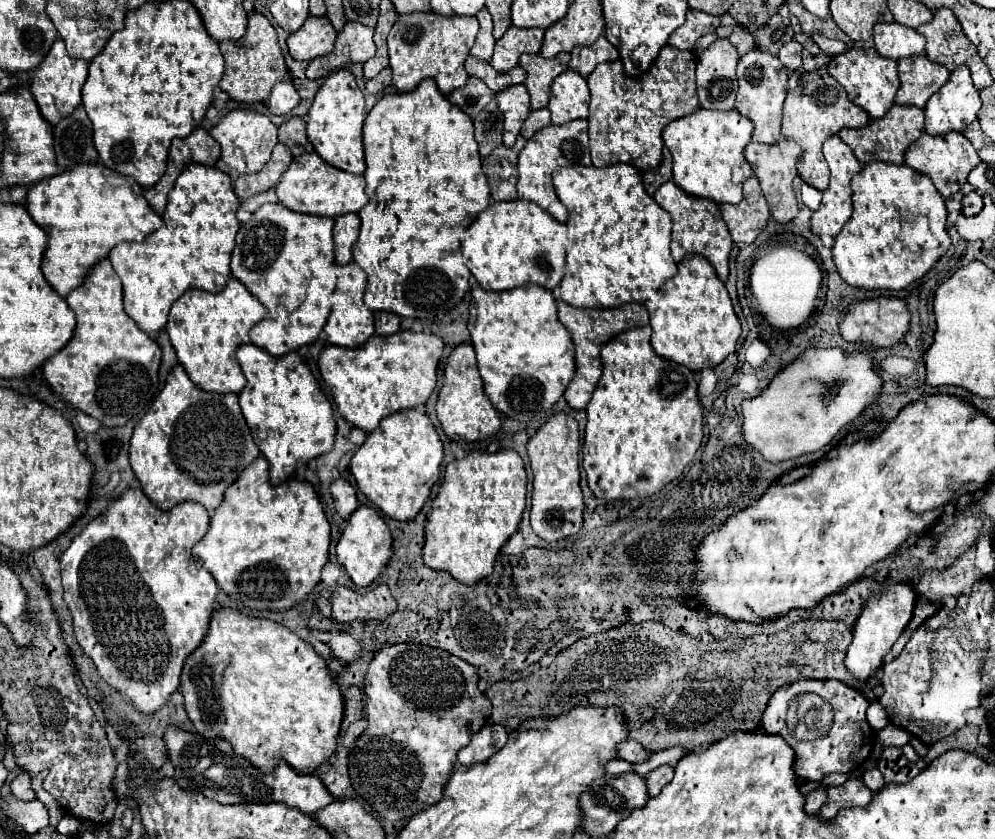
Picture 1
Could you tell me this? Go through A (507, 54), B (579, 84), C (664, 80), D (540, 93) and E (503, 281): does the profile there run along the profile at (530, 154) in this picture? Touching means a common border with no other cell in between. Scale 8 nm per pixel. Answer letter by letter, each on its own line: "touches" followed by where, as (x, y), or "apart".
A: apart
B: touches (567, 121)
C: touches (588, 142)
D: apart
E: touches (542, 209)

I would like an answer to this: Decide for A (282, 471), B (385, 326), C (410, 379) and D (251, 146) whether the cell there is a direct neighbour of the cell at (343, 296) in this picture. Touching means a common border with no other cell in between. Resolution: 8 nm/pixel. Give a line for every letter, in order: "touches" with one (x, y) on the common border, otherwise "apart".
A: apart
B: touches (373, 322)
C: touches (351, 347)
D: apart

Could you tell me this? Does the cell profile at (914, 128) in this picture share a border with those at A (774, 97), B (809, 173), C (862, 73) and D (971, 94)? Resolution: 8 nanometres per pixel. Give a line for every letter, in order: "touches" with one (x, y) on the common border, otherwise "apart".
A: apart
B: touches (853, 128)
C: touches (884, 114)
D: touches (924, 119)

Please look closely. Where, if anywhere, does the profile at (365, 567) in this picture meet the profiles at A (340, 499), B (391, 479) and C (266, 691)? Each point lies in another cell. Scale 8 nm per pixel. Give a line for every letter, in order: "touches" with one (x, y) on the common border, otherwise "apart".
A: touches (352, 512)
B: touches (379, 510)
C: apart

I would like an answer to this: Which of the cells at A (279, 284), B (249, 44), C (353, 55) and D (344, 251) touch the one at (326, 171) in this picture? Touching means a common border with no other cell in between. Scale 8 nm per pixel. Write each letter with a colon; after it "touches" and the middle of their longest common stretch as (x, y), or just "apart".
A: touches (304, 213)
B: apart
C: apart
D: touches (345, 213)

